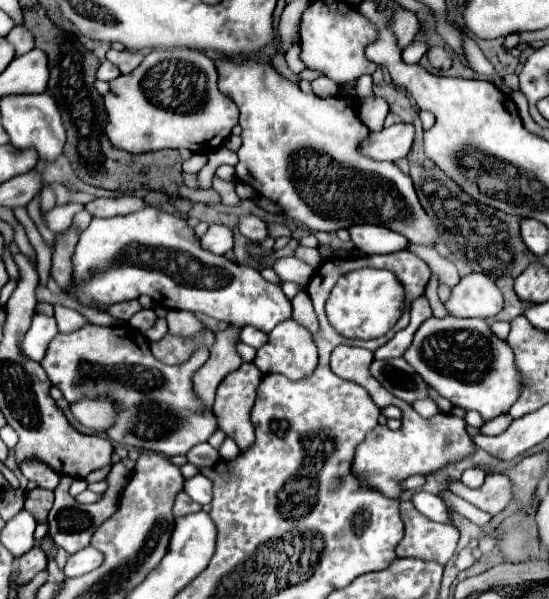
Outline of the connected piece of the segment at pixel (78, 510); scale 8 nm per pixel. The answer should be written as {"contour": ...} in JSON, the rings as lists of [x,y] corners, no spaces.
{"contour":[[[118,462],[118,464],[112,464],[112,484],[108,486],[108,490],[102,494],[102,500],[94,502],[94,504],[78,504],[70,494],[68,494],[68,488],[72,484],[72,478],[70,476],[62,476],[58,488],[54,490],[56,494],[56,500],[54,500],[54,506],[48,514],[48,526],[50,526],[50,538],[54,540],[54,544],[58,548],[64,548],[68,554],[74,554],[86,546],[90,546],[90,538],[92,534],[96,532],[96,528],[108,520],[116,508],[118,508],[118,500],[120,500],[120,494],[124,490],[124,486],[128,484],[128,476],[130,476],[130,470]]]}

